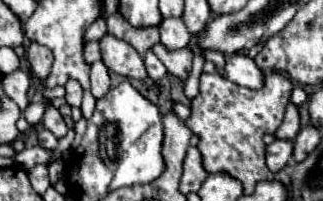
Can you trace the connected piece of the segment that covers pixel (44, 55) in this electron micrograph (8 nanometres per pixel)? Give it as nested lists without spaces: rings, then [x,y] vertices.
[[[31,42],[29,44],[29,50],[27,50],[27,60],[31,62],[31,70],[37,78],[47,78],[49,70],[51,70],[51,64],[53,64],[53,52],[37,42]]]

